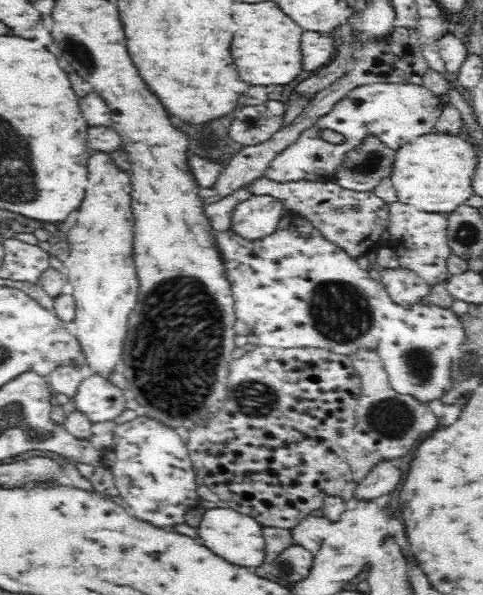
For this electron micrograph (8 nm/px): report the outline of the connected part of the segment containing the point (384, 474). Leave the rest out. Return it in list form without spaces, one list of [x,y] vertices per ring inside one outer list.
[[[392,460],[377,463],[354,487],[354,497],[370,501],[384,493],[392,492],[398,485],[399,477],[402,477],[401,470],[392,463]]]

